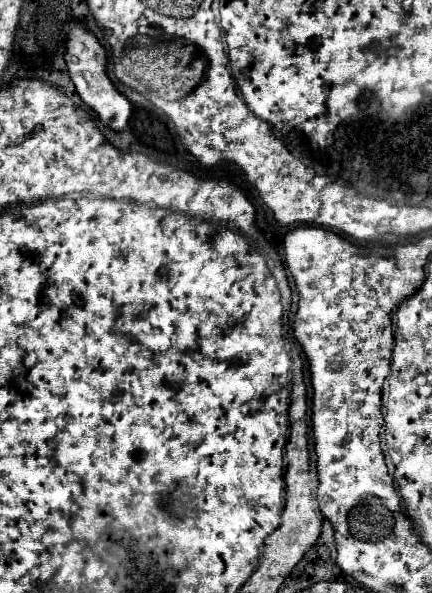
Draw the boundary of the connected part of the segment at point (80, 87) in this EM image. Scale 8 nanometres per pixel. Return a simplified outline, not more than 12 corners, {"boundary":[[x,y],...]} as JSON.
{"boundary":[[75,26],[67,68],[79,98],[123,132],[129,100],[105,72],[105,48]]}

